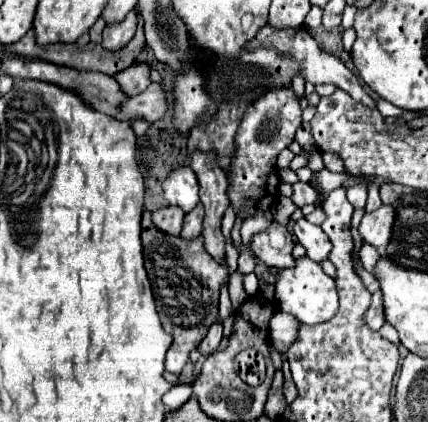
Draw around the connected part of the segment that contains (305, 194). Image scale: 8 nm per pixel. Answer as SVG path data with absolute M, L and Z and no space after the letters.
M305 182L293 184L293 196L291 196L291 200L293 200L293 204L297 208L303 208L305 204L313 204L313 198L317 198L317 194L315 194L315 190L309 184L305 184Z

